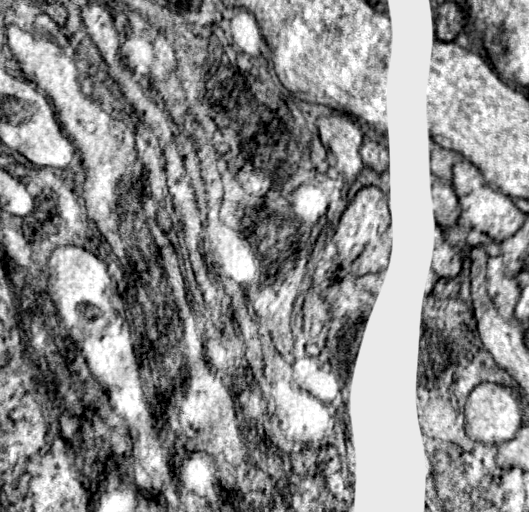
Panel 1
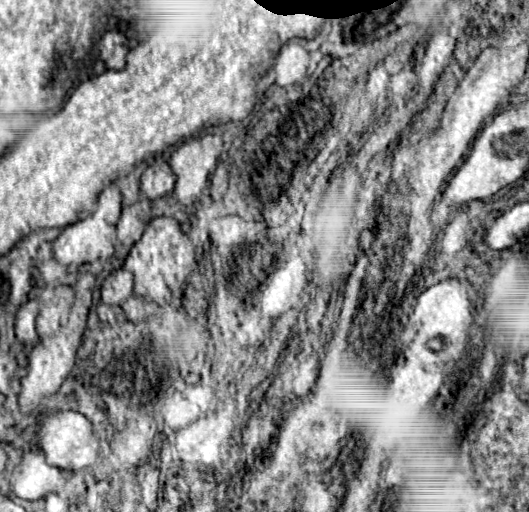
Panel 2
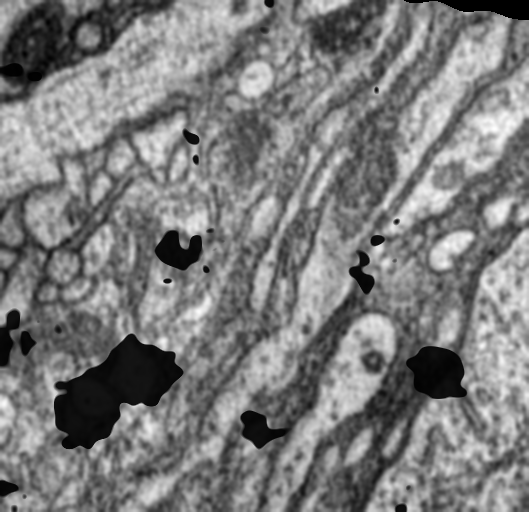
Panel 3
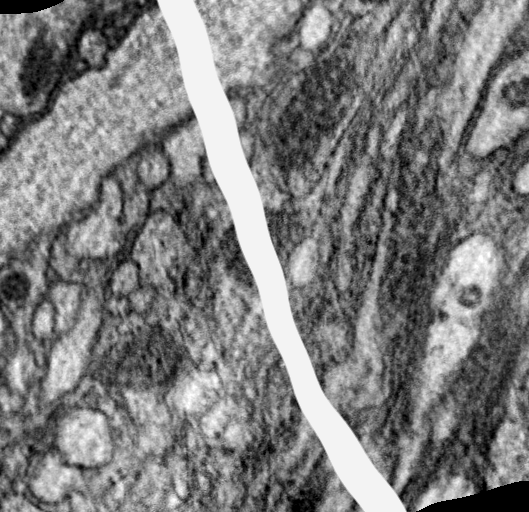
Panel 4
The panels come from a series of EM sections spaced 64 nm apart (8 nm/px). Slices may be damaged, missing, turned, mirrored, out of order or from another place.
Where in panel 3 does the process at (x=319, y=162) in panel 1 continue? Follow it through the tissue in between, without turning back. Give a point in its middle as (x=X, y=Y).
(x=180, y=160)

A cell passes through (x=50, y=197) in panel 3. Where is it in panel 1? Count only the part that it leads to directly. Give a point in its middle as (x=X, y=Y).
(x=487, y=209)

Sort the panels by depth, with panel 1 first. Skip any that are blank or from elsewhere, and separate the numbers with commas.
1, 2, 4, 3

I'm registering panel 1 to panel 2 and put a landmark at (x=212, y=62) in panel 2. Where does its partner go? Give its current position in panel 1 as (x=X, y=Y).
(x=311, y=32)

